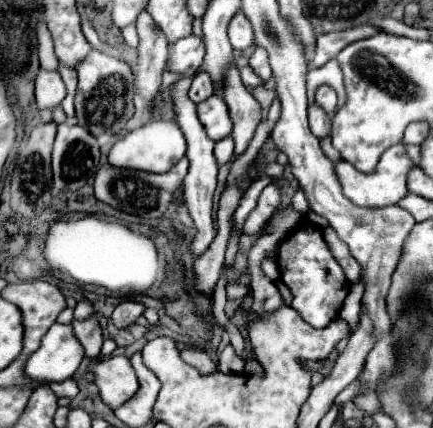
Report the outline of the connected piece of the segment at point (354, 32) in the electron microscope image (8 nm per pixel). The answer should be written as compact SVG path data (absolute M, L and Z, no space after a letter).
M361 24L361 26L355 26L355 28L343 30L343 32L321 34L317 38L317 42L315 42L315 56L313 56L311 66L315 66L315 68L323 66L331 58L335 58L347 44L363 40L363 38L369 38L369 36L373 36L377 32L381 32L381 30L375 28L373 24Z

